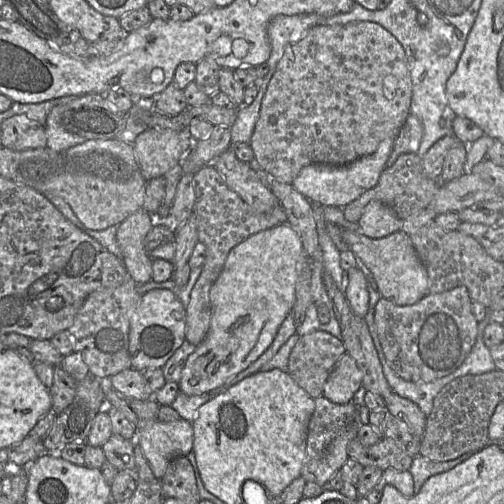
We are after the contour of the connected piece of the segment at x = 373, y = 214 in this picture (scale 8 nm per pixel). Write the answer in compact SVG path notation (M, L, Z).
M372 200L363 209L357 223L362 234L369 238L378 239L399 231L402 219L389 206L380 201Z

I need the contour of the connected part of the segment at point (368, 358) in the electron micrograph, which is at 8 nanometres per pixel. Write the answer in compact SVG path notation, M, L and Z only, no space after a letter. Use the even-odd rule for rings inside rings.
M354 316L348 326L341 330L341 341L362 372L362 385L384 399L394 392L390 387L380 363L377 351L365 319Z

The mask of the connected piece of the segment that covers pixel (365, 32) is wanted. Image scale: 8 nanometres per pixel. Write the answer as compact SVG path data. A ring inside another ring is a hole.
M362 21L345 25L316 25L311 27L299 42L287 49L279 60L275 72L270 79L262 99L260 115L250 139L256 166L266 171L282 183L291 184L299 171L306 165L322 163L341 166L376 151L381 141L389 137L397 137L410 113L412 82L406 62L406 55L396 38L377 23Z

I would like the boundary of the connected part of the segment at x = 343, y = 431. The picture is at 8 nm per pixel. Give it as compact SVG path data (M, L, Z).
M324 396L316 398L315 411L308 428L306 457L301 474L305 481L326 487L331 477L349 459L347 453L348 443L358 436L362 425L359 407L352 402L335 404Z

